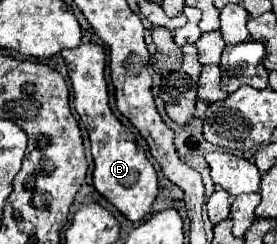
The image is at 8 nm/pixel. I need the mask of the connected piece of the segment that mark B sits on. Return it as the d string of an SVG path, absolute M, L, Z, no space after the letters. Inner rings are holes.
M86 42L76 48L62 50L62 56L66 60L68 74L74 86L74 108L90 134L94 156L94 188L104 198L108 198L128 220L140 222L148 214L158 194L158 174L146 152L138 148L134 132L124 126L110 110L108 84L104 78L106 52L100 44Z

